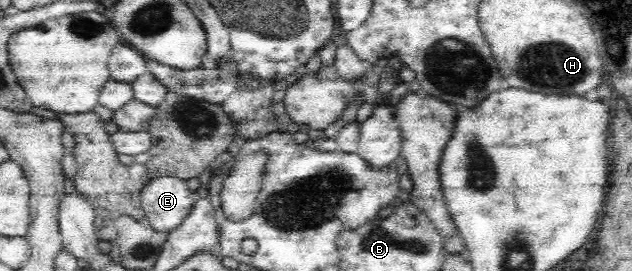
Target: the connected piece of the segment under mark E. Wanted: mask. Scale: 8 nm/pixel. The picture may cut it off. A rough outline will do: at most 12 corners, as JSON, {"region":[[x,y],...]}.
{"region":[[150,178],[145,223],[165,238],[195,202],[186,180]]}

